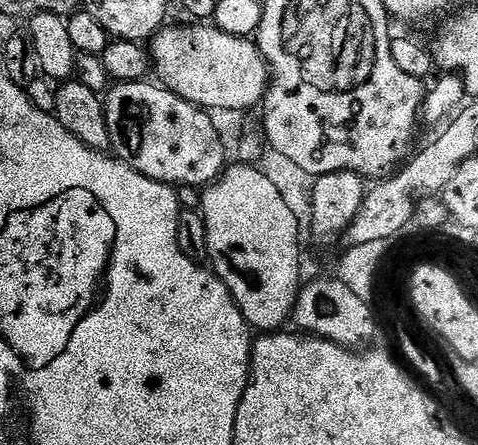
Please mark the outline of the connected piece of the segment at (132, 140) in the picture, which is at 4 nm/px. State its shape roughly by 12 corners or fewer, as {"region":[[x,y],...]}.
{"region":[[155,81],[105,96],[111,151],[203,189],[227,155],[214,118]]}

